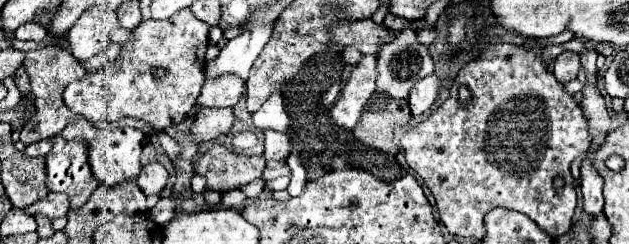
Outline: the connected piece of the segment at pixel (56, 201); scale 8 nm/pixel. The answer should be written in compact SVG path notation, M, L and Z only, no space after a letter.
M48 194L44 200L38 200L30 208L26 208L28 214L44 214L50 220L66 216L70 210L70 198L66 194Z

